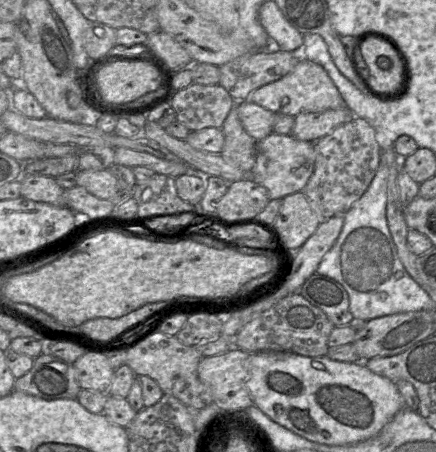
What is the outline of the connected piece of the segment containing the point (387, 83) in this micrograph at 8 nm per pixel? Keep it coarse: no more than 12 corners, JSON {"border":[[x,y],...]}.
{"border":[[382,36],[360,47],[370,85],[391,95],[402,90],[404,64]]}

